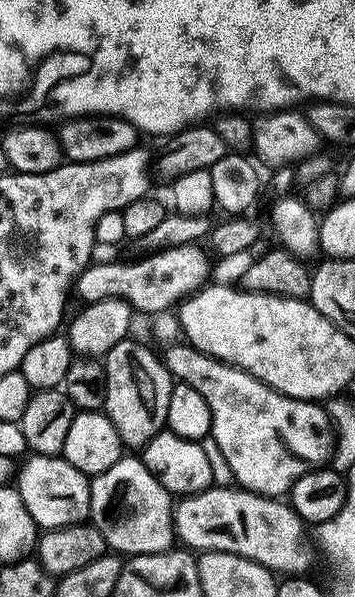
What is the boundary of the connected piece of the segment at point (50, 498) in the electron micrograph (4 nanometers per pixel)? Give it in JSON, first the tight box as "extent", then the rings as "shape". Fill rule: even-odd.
{"extent":[16,454,91,530],"shape":[[[34,454],[27,457],[26,463],[21,463],[16,474],[16,488],[24,500],[24,508],[32,516],[32,520],[42,530],[55,530],[61,526],[77,526],[85,523],[90,516],[90,483],[91,479],[85,474],[81,474],[72,464],[68,464],[61,456],[51,456],[49,454]]]}

